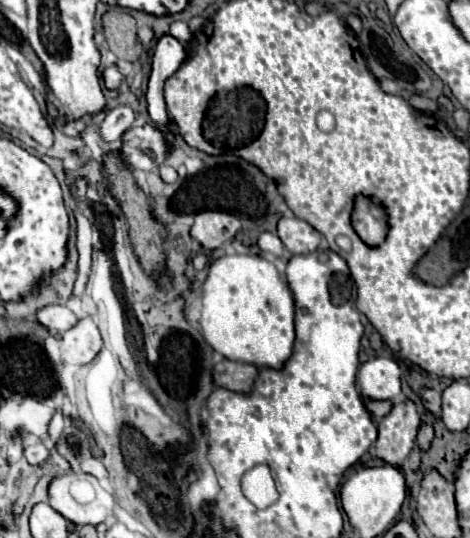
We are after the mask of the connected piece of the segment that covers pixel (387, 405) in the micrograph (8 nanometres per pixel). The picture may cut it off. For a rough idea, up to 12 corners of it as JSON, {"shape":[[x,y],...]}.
{"shape":[[365,402],[373,418],[381,420],[391,410],[391,402]]}

